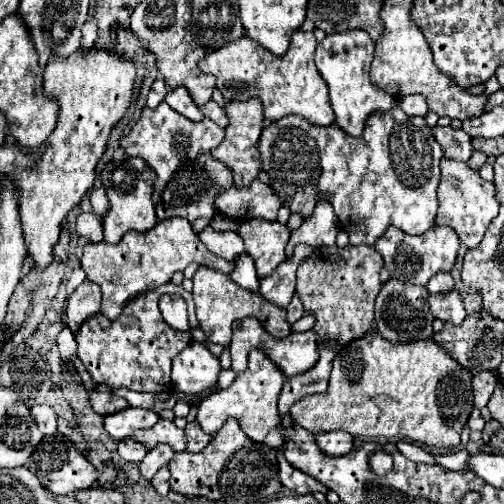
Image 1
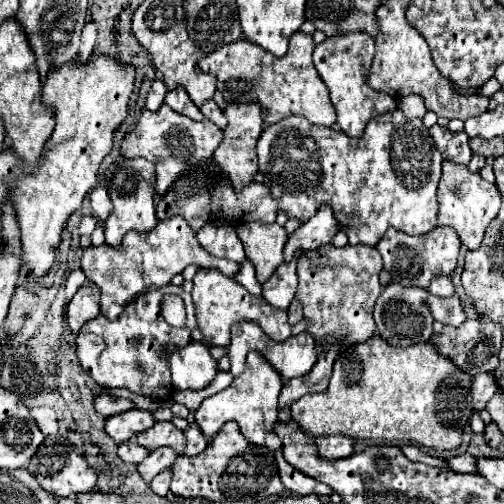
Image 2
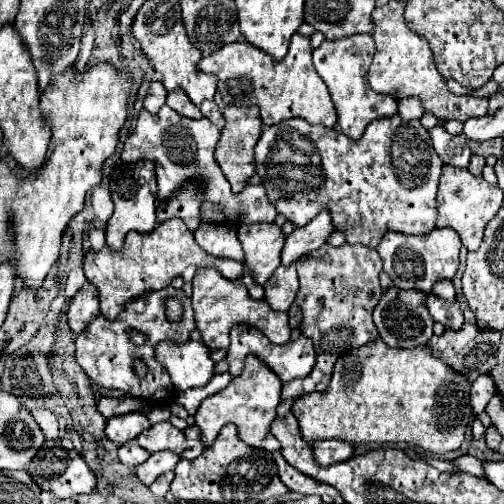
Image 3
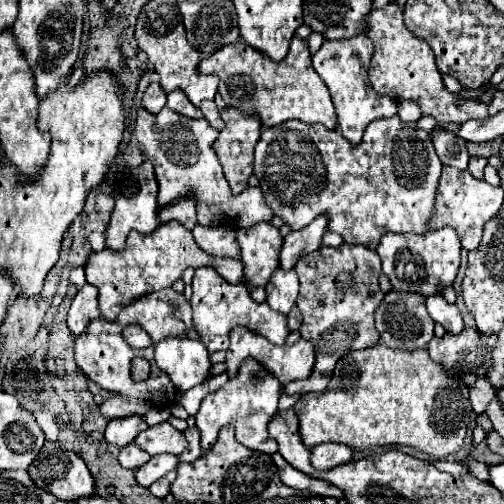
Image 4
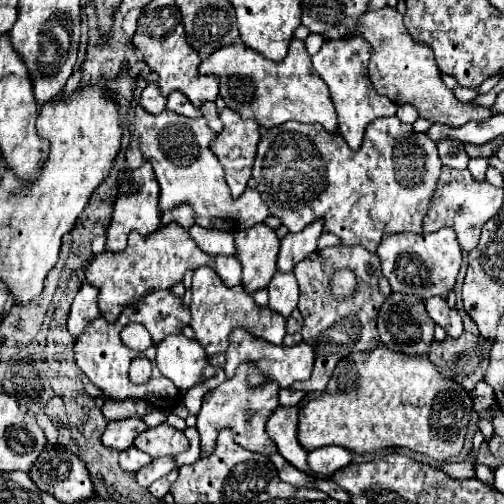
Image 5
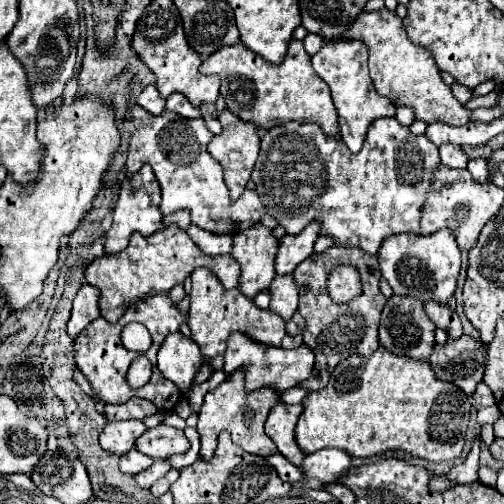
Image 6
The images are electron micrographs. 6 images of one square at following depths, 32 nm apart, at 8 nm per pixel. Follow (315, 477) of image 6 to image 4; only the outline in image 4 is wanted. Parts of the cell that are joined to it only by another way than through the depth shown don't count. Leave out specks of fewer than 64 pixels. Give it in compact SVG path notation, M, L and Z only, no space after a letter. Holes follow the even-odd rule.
M320 444L312 450L312 466L316 470L332 470L352 460L352 450L344 444Z

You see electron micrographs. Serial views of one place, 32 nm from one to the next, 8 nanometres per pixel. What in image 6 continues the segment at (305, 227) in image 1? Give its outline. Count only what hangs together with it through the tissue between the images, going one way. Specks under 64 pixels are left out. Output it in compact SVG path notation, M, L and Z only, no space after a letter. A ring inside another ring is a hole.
M308 224L300 234L296 236L282 236L278 242L278 252L276 252L276 274L292 274L294 268L306 260L312 254L314 242L318 238L320 224Z

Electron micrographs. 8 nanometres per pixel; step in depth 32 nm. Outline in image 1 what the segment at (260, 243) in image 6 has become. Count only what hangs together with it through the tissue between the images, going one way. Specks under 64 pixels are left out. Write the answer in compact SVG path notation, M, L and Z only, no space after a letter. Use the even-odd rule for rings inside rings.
M250 220L248 224L240 224L238 234L244 240L246 254L254 260L258 278L270 276L278 264L286 260L284 248L290 238L290 230L278 222Z

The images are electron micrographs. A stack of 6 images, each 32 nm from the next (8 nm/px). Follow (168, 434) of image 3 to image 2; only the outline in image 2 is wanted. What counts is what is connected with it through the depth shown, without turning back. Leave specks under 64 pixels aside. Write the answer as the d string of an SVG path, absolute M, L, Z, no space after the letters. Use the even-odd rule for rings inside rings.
M156 422L152 428L136 434L136 442L148 448L150 452L160 446L174 448L178 454L184 454L186 448L186 436L182 430L178 430L172 422Z

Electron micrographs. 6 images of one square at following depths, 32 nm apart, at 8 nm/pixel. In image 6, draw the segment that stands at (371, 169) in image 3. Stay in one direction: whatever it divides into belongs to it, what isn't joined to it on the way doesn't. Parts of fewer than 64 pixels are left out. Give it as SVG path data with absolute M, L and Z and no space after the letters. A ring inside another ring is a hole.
M396 118L376 120L358 154L352 154L340 138L326 136L318 124L290 122L264 132L252 180L266 212L274 216L286 234L300 234L308 224L318 222L320 236L332 236L336 246L360 248L366 254L376 256L384 238L400 232L420 232L418 224L432 184L432 168L438 164L438 148L426 136L414 136L410 128L398 124ZM276 152L282 154L282 162L276 162Z

